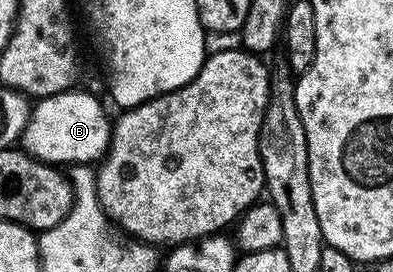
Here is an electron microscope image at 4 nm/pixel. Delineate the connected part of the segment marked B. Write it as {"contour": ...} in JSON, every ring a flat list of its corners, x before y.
{"contour":[[72,88,38,99,23,123,21,148,26,154,52,164,95,164,111,145,112,119,91,94]]}

